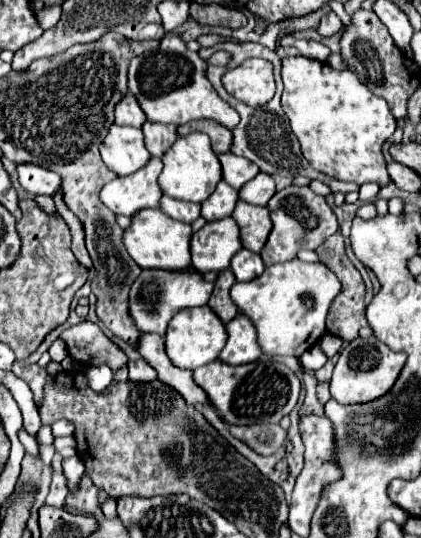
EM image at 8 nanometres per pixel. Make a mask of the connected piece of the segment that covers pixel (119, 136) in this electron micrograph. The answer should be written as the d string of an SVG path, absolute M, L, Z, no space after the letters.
M112 125L106 139L100 145L102 161L116 175L130 175L144 167L150 153L144 149L142 129Z

